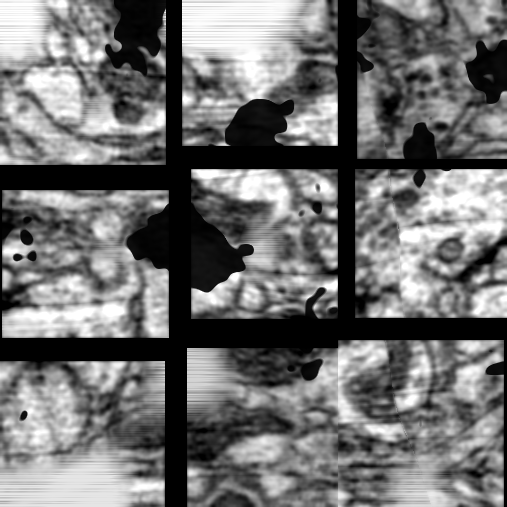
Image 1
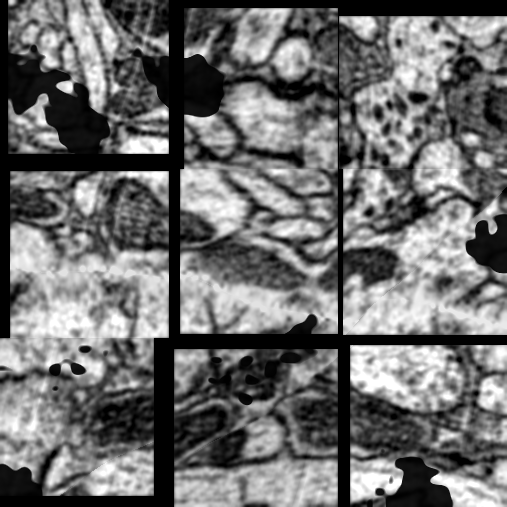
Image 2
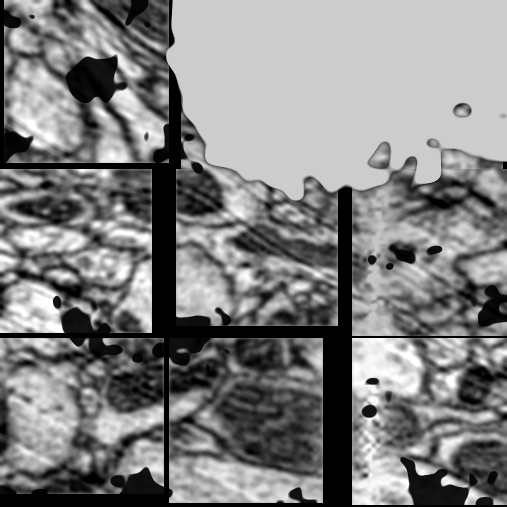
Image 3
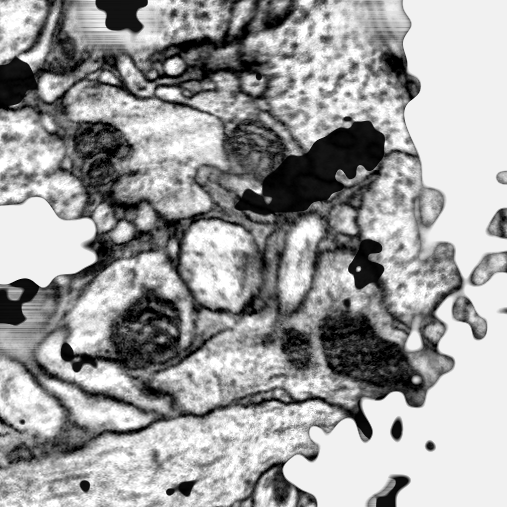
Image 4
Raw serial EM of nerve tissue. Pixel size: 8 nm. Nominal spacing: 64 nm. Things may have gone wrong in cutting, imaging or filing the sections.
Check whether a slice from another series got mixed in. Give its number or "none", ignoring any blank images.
4

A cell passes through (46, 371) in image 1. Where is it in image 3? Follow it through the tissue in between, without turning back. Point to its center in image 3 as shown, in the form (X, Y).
(43, 421)

